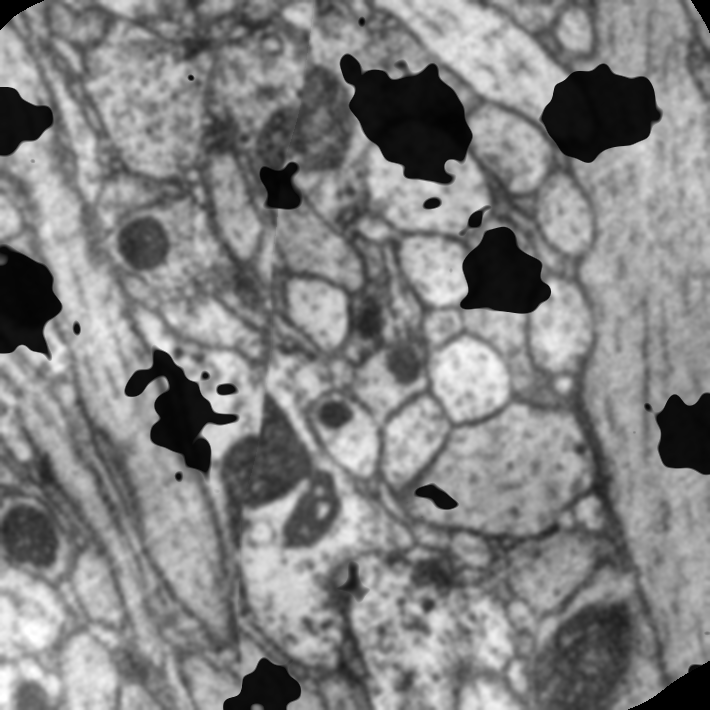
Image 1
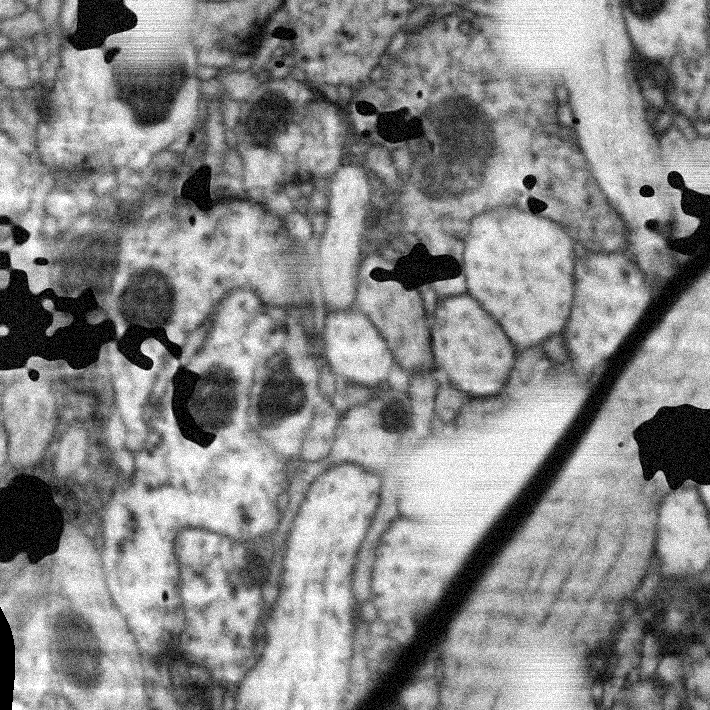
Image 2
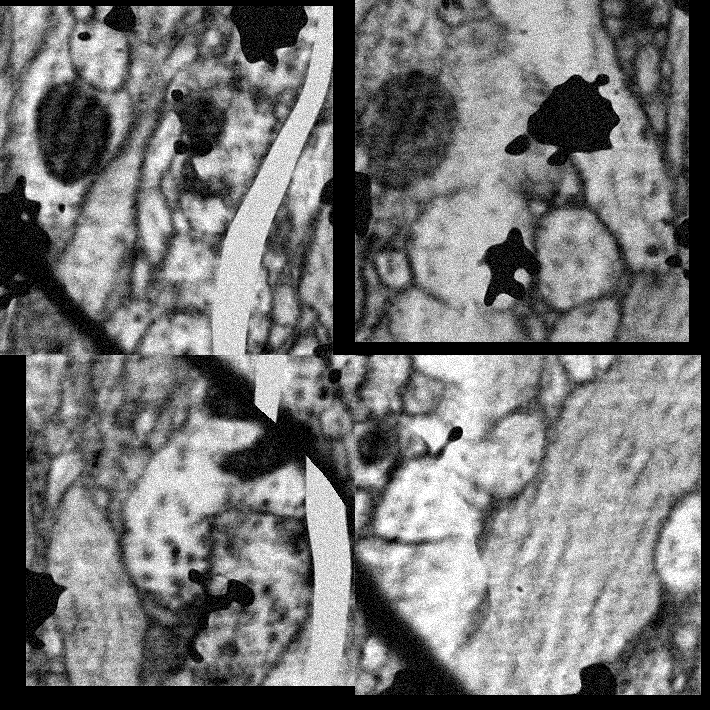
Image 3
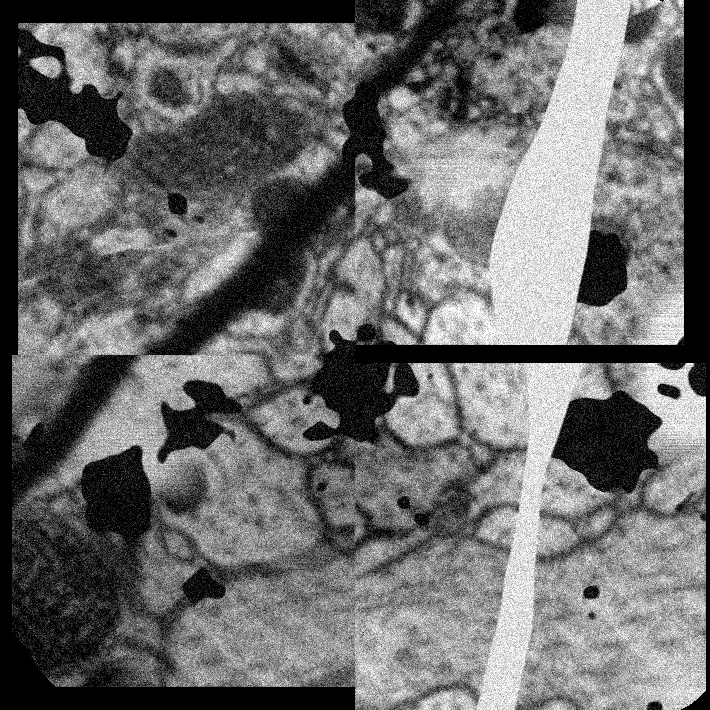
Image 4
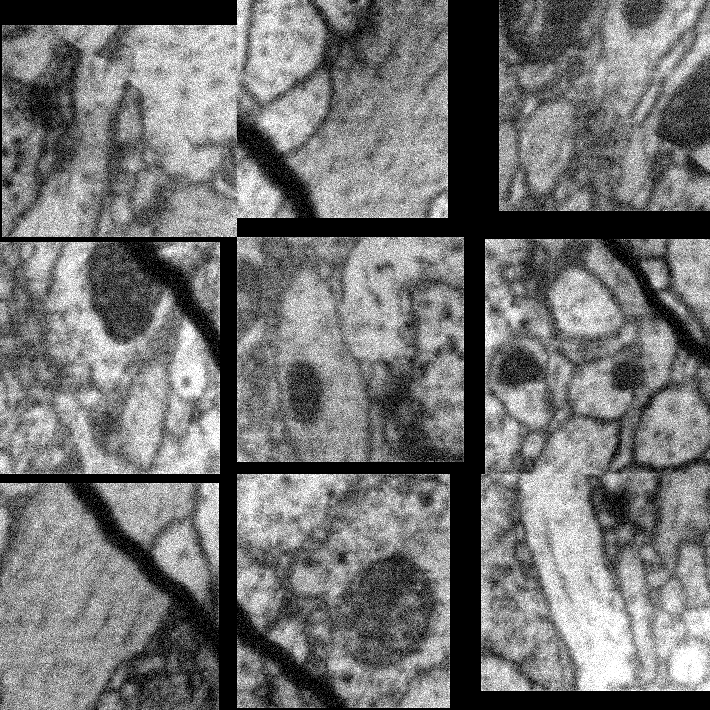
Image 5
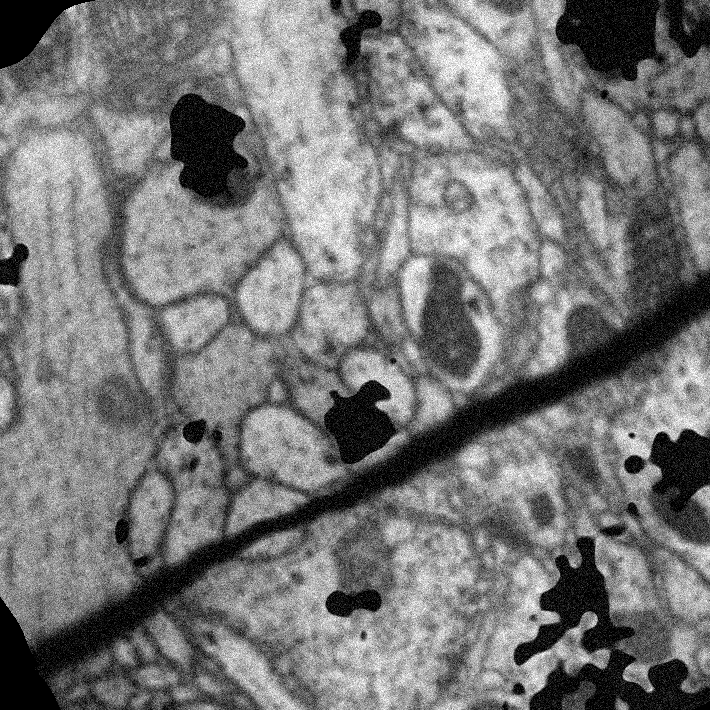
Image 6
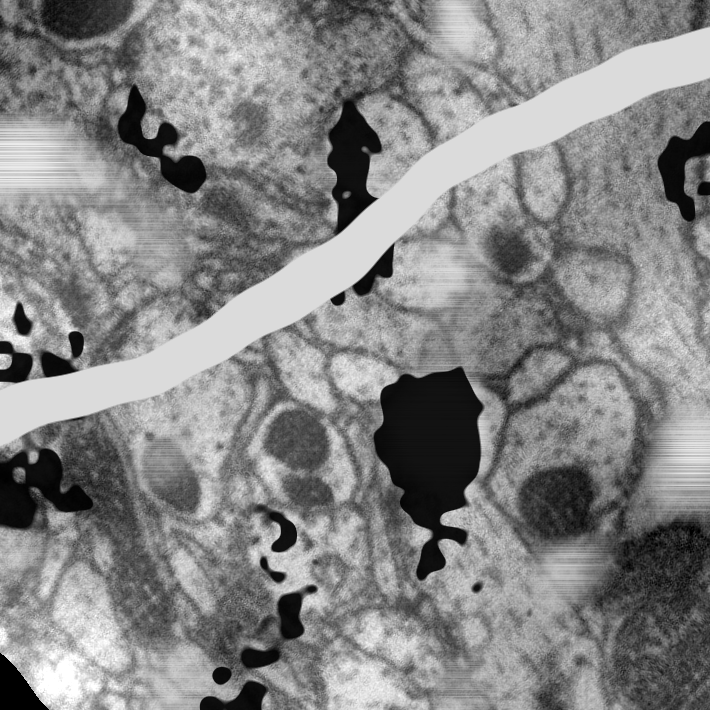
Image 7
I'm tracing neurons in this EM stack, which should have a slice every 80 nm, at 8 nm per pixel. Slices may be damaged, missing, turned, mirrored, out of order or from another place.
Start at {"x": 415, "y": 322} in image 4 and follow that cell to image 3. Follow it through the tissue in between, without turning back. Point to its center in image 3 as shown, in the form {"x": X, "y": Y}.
{"x": 394, "y": 269}

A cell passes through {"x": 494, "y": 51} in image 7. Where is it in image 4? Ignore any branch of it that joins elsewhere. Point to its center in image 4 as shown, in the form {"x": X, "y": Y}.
{"x": 686, "y": 479}

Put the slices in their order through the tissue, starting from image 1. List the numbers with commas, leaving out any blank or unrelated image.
1, 3, 5, 2, 4, 6, 7

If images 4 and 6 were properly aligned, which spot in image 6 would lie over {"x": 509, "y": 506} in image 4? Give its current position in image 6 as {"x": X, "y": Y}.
{"x": 174, "y": 499}

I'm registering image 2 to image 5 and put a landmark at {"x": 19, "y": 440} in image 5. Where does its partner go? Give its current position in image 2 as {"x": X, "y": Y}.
{"x": 44, "y": 226}

